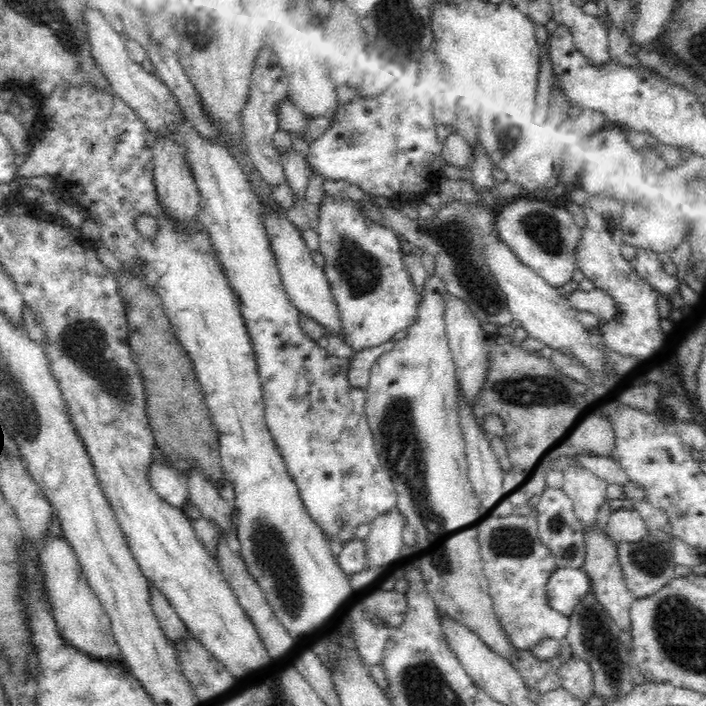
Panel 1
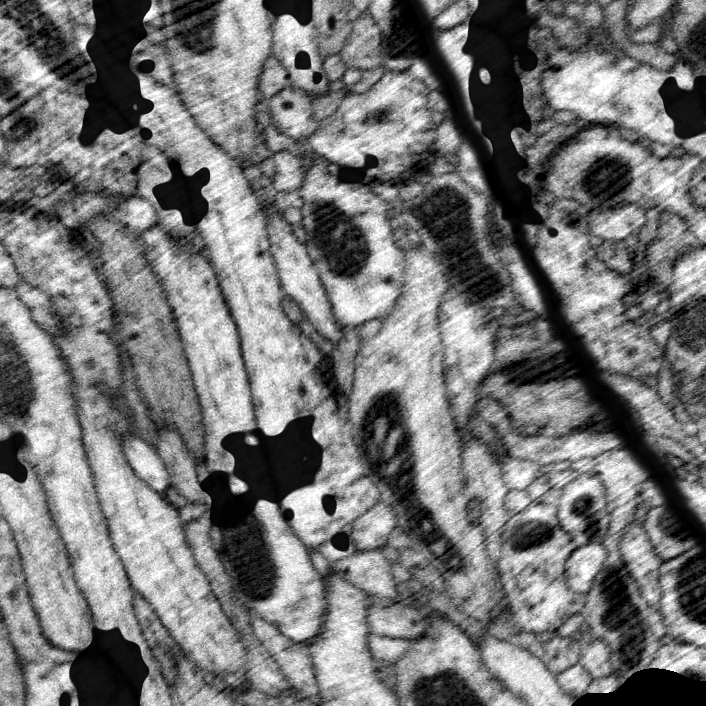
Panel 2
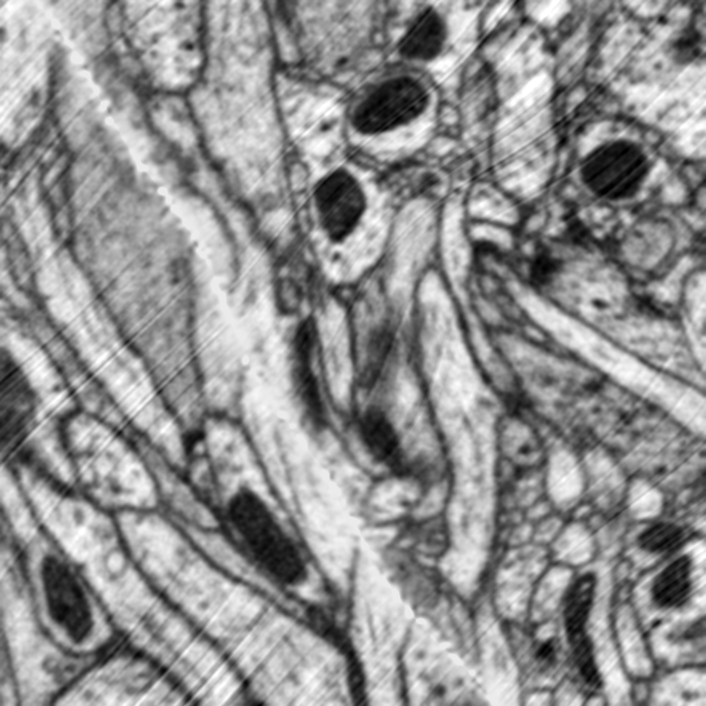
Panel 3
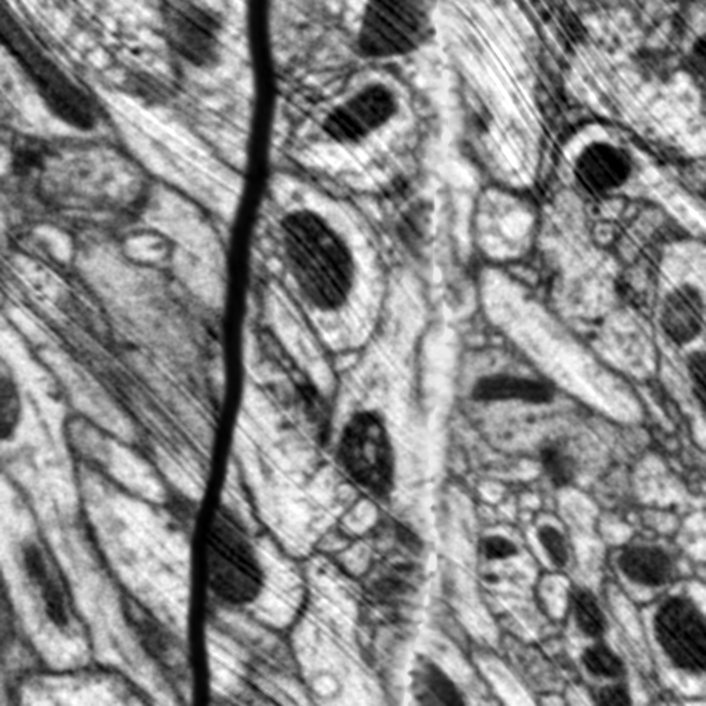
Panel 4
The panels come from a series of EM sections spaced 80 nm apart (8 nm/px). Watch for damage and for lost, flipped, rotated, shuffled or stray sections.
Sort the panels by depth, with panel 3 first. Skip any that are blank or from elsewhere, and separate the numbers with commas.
3, 4, 2, 1

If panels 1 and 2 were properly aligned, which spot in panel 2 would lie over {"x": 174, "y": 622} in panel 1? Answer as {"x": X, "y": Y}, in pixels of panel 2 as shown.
{"x": 148, "y": 611}

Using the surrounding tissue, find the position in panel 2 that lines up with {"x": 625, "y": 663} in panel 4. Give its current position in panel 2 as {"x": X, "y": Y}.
{"x": 640, "y": 616}

